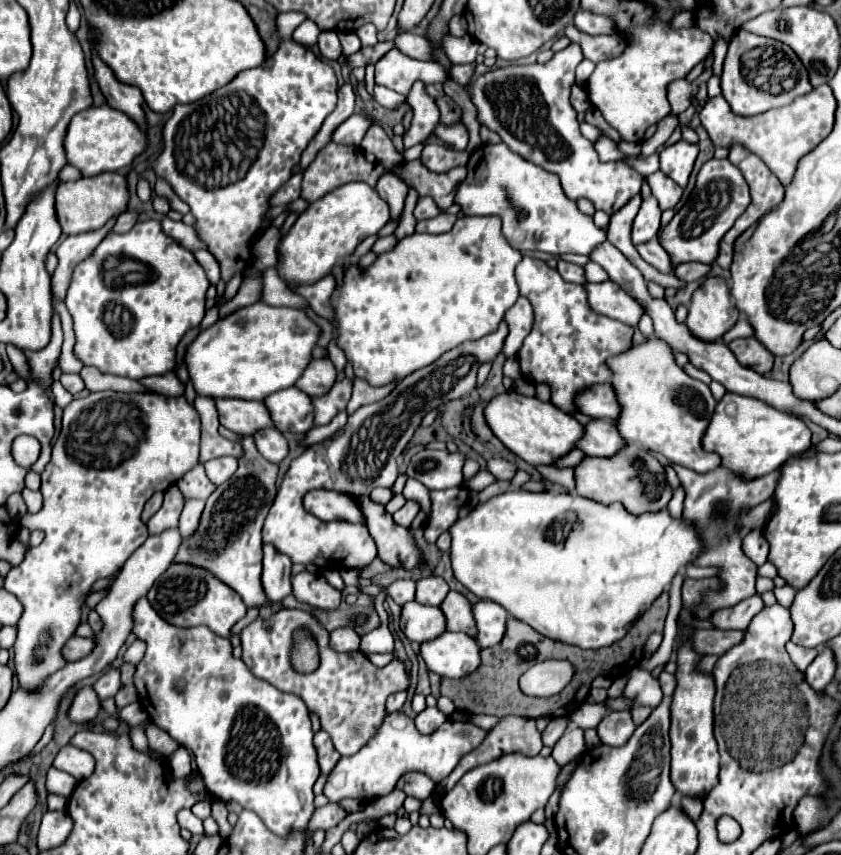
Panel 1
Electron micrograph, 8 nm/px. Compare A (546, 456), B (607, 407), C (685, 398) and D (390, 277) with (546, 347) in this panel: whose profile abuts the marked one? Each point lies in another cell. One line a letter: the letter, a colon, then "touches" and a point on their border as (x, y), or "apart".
A: touches (560, 408)
B: touches (588, 388)
C: touches (614, 356)
D: touches (515, 276)

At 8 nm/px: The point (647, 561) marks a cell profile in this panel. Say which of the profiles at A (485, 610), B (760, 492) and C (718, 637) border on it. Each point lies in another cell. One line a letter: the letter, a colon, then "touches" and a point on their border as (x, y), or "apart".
A: touches (498, 603)
B: touches (700, 536)
C: apart

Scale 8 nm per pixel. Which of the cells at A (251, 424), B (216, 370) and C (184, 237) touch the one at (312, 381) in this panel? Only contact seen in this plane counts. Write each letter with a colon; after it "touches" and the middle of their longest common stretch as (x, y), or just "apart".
A: apart
B: touches (302, 371)
C: apart

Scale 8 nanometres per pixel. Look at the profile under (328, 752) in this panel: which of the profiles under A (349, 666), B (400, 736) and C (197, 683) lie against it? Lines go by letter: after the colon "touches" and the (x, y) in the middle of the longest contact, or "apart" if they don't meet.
A: touches (331, 741)
B: touches (335, 765)
C: touches (316, 754)

